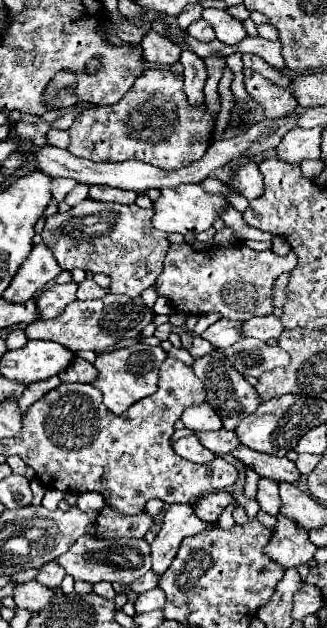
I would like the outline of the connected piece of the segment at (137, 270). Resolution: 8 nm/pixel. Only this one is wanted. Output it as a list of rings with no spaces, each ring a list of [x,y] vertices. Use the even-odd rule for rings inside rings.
[[[83,200],[81,204],[73,206],[69,212],[53,214],[45,218],[45,226],[41,232],[43,244],[47,244],[63,270],[91,270],[91,272],[105,272],[111,276],[111,292],[113,294],[127,294],[131,298],[139,296],[145,288],[153,286],[159,272],[163,270],[163,260],[169,250],[167,234],[157,232],[151,224],[153,208],[145,210],[135,204],[125,206],[117,202],[95,202]],[[89,224],[109,224],[107,230],[91,234],[85,230]]]

